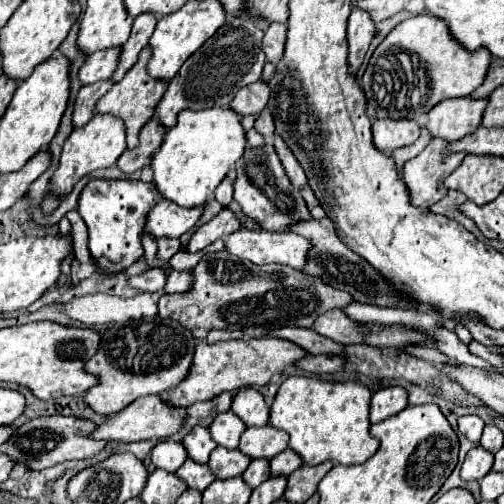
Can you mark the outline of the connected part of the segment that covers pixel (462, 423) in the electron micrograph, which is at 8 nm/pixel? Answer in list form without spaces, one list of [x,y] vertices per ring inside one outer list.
[[[467,414],[467,416],[461,416],[459,418],[459,432],[467,438],[467,440],[471,440],[471,442],[479,442],[479,438],[481,438],[481,432],[483,432],[483,420],[479,418],[479,416],[475,416],[475,414]]]

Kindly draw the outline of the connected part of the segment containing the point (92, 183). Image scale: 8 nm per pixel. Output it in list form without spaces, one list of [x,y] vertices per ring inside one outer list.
[[[95,178],[87,182],[87,186],[79,196],[77,212],[81,214],[81,218],[89,228],[89,252],[97,260],[99,270],[103,274],[123,272],[137,258],[143,256],[141,246],[143,220],[157,202],[159,196],[155,196],[155,184],[151,182],[145,184],[141,180],[105,180],[105,178]]]

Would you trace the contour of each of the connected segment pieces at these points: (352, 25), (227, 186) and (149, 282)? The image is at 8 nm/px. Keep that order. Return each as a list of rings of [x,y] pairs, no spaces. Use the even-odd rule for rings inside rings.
[[[357,4],[351,6],[349,26],[347,26],[347,40],[349,40],[349,70],[355,74],[359,66],[363,64],[365,52],[375,36],[375,26],[371,16],[367,16],[363,10],[359,10]]]
[[[225,178],[223,182],[215,189],[215,198],[223,206],[227,207],[233,200],[233,185]]]
[[[153,268],[153,270],[147,270],[139,276],[127,278],[127,282],[131,288],[141,290],[141,292],[157,292],[157,290],[163,290],[165,278],[167,278],[167,274],[163,272],[163,268]]]

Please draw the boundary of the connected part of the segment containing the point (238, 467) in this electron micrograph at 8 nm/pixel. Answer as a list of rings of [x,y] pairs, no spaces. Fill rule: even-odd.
[[[219,446],[211,452],[207,466],[211,468],[211,472],[217,478],[235,478],[245,472],[249,462],[251,462],[251,458],[247,458],[239,450],[227,450],[227,448]]]

